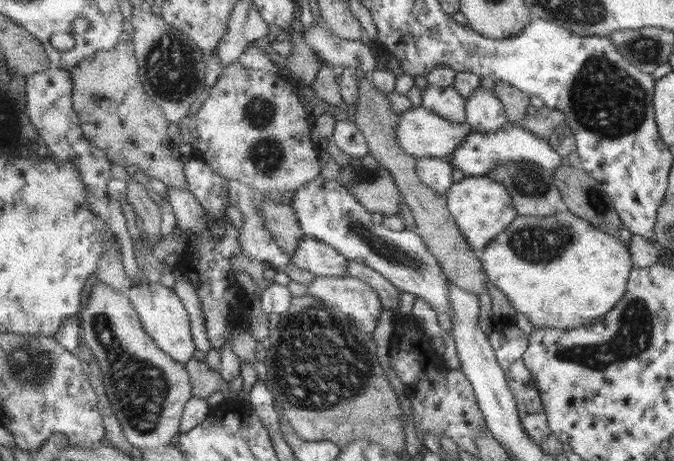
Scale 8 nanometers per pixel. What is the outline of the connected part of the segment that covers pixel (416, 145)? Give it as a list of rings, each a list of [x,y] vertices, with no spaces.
[[[422,105],[417,108],[411,108],[407,113],[399,116],[397,127],[398,139],[401,146],[418,159],[423,157],[437,157],[452,160],[452,156],[456,150],[464,144],[464,140],[468,138],[473,131],[472,126],[465,121],[464,123],[451,122],[448,119],[441,118],[431,110],[427,110]]]

